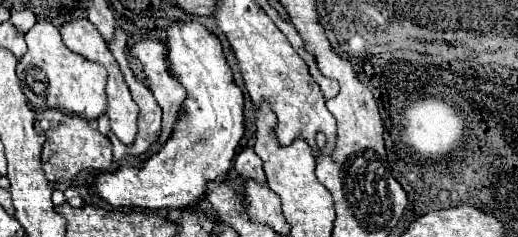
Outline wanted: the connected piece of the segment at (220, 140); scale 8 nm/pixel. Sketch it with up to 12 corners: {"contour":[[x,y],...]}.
{"contour":[[195,21],[167,29],[187,89],[143,167],[89,177],[111,207],[185,209],[227,179],[243,93]]}

